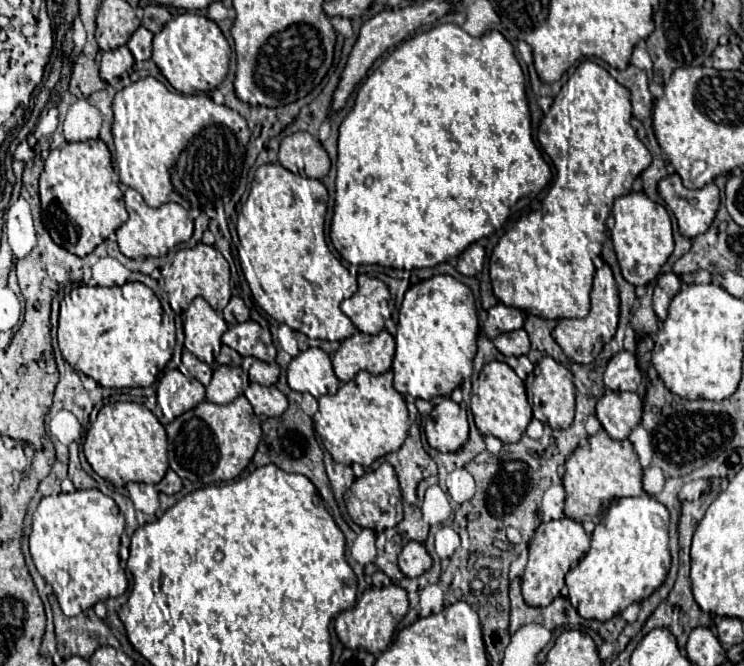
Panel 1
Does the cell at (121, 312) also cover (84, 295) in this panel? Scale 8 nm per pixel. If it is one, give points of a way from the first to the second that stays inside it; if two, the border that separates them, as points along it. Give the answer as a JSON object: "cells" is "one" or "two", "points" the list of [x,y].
{"cells":"one","points":[[118,321],[105,320],[93,323]]}

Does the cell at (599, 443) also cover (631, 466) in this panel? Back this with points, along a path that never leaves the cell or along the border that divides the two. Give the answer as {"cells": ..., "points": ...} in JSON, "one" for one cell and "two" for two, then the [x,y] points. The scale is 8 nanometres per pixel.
{"cells":"one","points":[[611,460]]}

